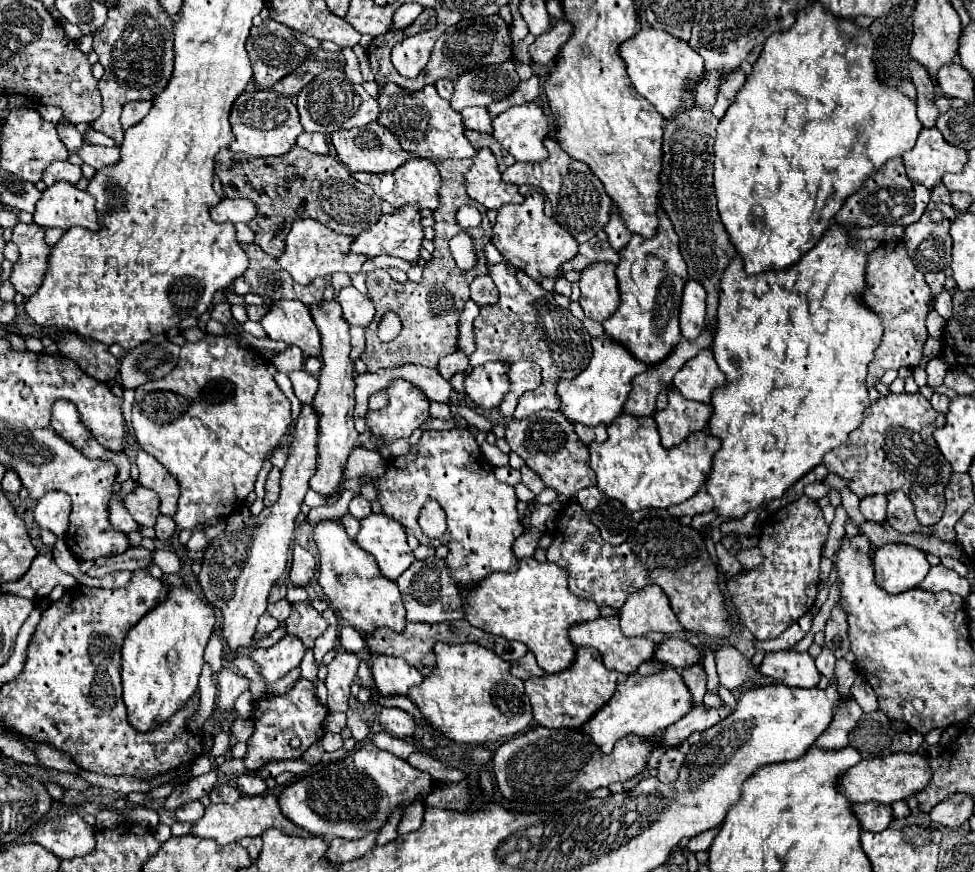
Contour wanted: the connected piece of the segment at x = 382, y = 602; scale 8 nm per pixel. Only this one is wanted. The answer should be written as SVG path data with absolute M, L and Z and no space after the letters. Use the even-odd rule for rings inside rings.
M323 520L315 528L315 542L319 548L319 584L343 620L365 634L371 634L377 628L403 632L407 620L397 584L381 576L377 562L349 540L345 528L333 520Z

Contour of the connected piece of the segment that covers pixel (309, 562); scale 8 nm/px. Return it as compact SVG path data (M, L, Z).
M301 546L293 548L293 564L289 570L289 578L295 586L307 586L311 582L311 578L315 576L317 564L311 552L307 552Z

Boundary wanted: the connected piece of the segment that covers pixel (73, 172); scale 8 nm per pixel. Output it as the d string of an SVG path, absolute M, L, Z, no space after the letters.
M53 162L51 166L47 166L47 170L43 172L43 182L47 186L55 184L57 180L65 180L69 184L77 184L81 178L81 168L73 166L69 162Z

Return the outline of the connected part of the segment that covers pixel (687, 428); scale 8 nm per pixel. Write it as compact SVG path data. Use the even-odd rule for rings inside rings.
M671 390L667 408L653 414L661 444L665 444L665 448L673 448L681 444L689 434L705 430L711 414L711 404L685 400L677 390Z

